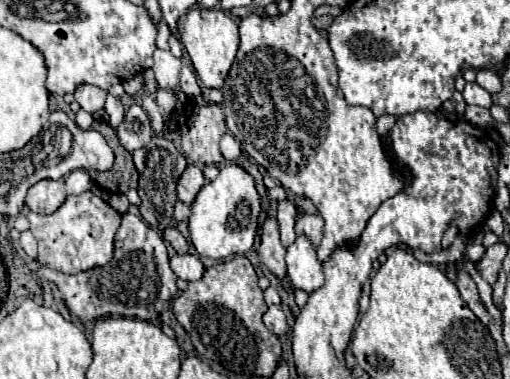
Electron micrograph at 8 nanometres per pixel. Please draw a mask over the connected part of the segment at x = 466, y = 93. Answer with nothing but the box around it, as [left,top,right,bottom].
[463,83,491,107]

